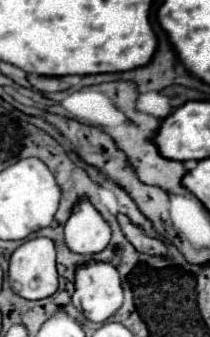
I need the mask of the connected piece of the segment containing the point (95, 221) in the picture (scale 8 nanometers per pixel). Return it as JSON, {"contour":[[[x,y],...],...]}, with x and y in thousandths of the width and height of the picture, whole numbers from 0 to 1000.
{"contour":[[[371,593],[305,677],[314,730],[390,760],[486,748],[524,718],[524,671],[476,629],[410,593]]]}

